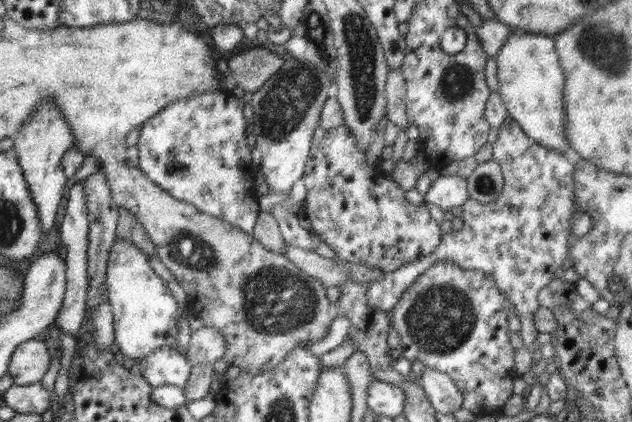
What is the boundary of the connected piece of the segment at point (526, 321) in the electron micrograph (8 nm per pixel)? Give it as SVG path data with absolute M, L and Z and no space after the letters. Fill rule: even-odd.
M510 120L499 127L499 135L494 147L493 159L500 165L504 186L502 192L491 203L479 203L469 198L463 205L461 219L463 227L459 232L453 232L447 226L440 238L439 245L425 257L408 261L395 271L385 271L383 278L368 284L368 300L372 309L389 313L401 299L403 292L437 262L437 260L451 260L463 269L478 269L483 274L493 276L496 286L512 303L519 321L521 321L520 336L525 348L536 340L539 332L535 328L533 315L541 306L537 296L539 292L551 284L561 273L561 265L568 258L570 250L570 225L574 211L574 165L560 154L560 151L539 145L532 141L515 122Z

